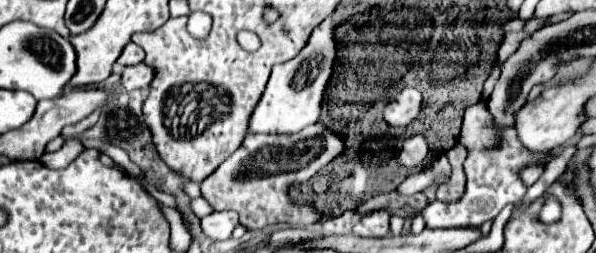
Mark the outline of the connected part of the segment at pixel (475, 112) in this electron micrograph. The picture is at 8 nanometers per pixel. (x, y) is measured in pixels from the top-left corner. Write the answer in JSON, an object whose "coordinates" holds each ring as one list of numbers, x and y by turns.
{"coordinates":[[475,103,464,112,463,127,459,143,471,145,465,159,467,177,466,191,463,199,457,203,431,203,425,207,423,219,427,229,451,229,451,227,479,227,481,223,495,219,507,203,519,203,525,195,525,185,520,178,520,170,531,164,547,164,551,151,531,153,517,139,517,133,512,128,497,126,493,115,485,111,485,103]]}

